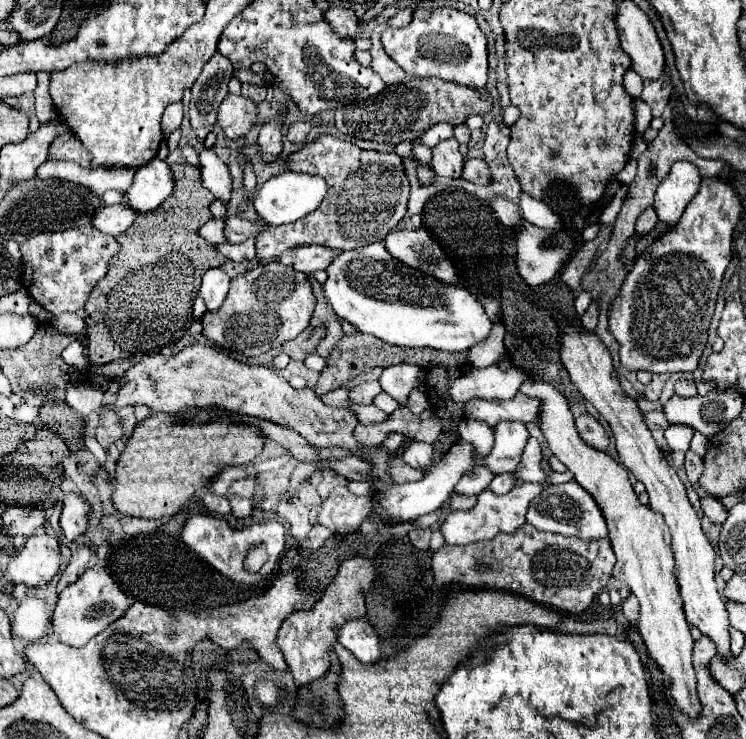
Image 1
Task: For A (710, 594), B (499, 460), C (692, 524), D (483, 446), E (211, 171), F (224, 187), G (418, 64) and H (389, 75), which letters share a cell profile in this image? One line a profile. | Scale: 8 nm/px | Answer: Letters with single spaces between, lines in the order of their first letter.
A C
B
D
E F
G
H

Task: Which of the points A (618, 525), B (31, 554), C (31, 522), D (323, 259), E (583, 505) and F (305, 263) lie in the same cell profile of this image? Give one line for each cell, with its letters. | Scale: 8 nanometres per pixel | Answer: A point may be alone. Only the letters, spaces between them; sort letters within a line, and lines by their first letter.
A
B
C
D F
E

